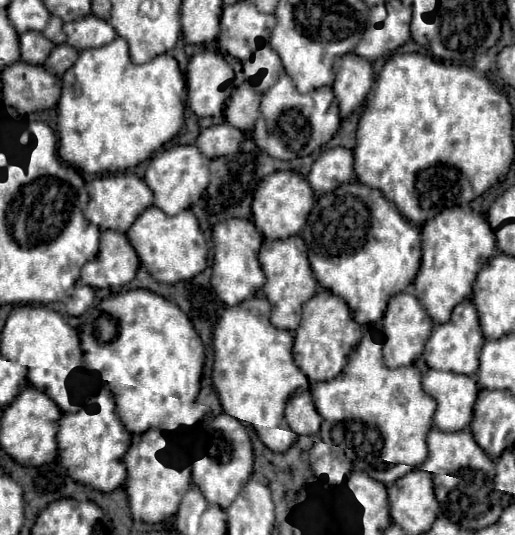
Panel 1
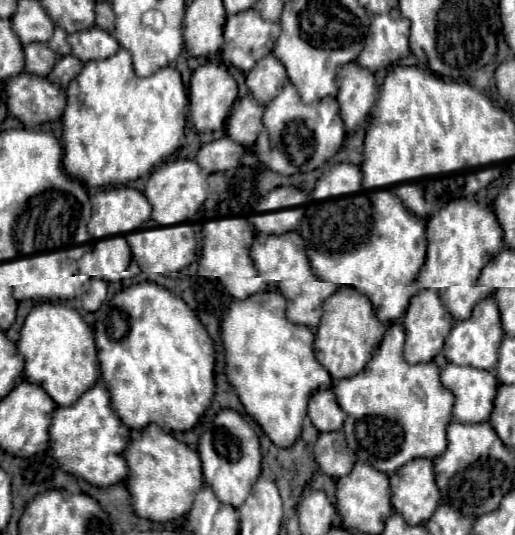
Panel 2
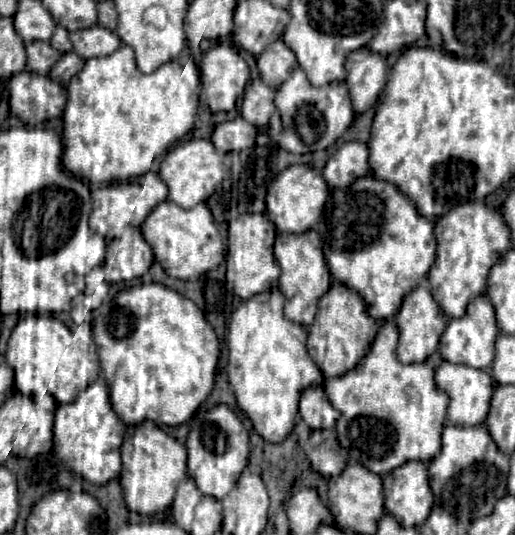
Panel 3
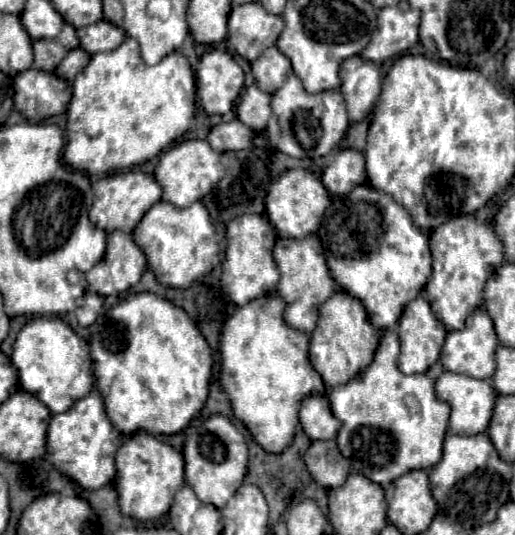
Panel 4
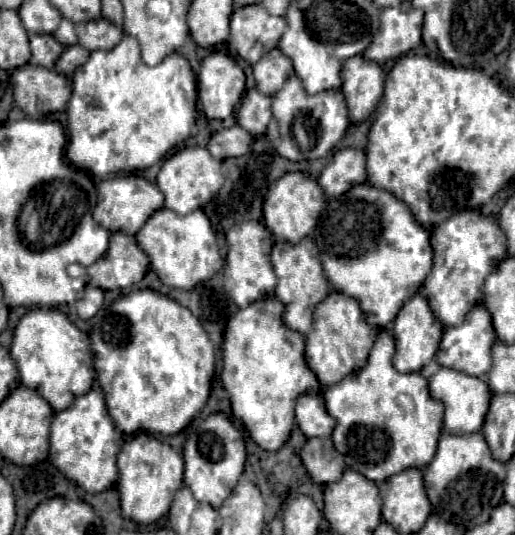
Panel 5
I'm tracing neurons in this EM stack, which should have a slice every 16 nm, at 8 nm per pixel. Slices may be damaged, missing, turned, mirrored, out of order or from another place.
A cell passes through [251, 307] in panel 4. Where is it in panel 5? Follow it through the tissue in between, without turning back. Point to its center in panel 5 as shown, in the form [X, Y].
[265, 370]

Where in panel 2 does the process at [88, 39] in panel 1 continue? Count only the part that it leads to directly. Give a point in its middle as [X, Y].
[93, 44]

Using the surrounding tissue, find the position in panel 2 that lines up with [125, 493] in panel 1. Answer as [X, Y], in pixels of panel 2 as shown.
[126, 489]

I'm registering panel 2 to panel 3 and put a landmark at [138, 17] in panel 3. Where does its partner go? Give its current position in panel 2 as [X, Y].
[136, 19]

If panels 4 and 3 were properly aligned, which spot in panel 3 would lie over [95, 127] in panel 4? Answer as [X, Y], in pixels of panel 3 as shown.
[92, 135]

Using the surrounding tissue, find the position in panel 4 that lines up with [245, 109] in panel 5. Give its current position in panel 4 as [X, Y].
[245, 105]

